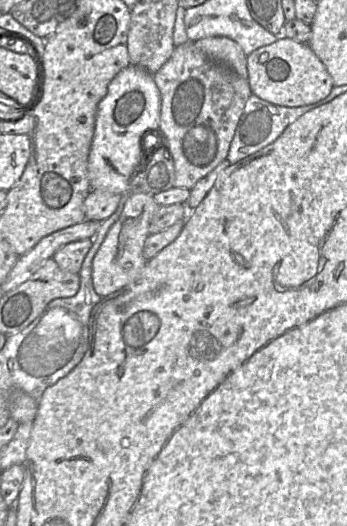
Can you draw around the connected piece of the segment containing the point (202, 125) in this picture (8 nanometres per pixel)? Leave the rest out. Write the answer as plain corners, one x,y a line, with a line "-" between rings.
192,41
177,46
153,78
161,95
158,134
167,140
174,161
174,187
190,190
227,158
252,92
247,79
208,57

